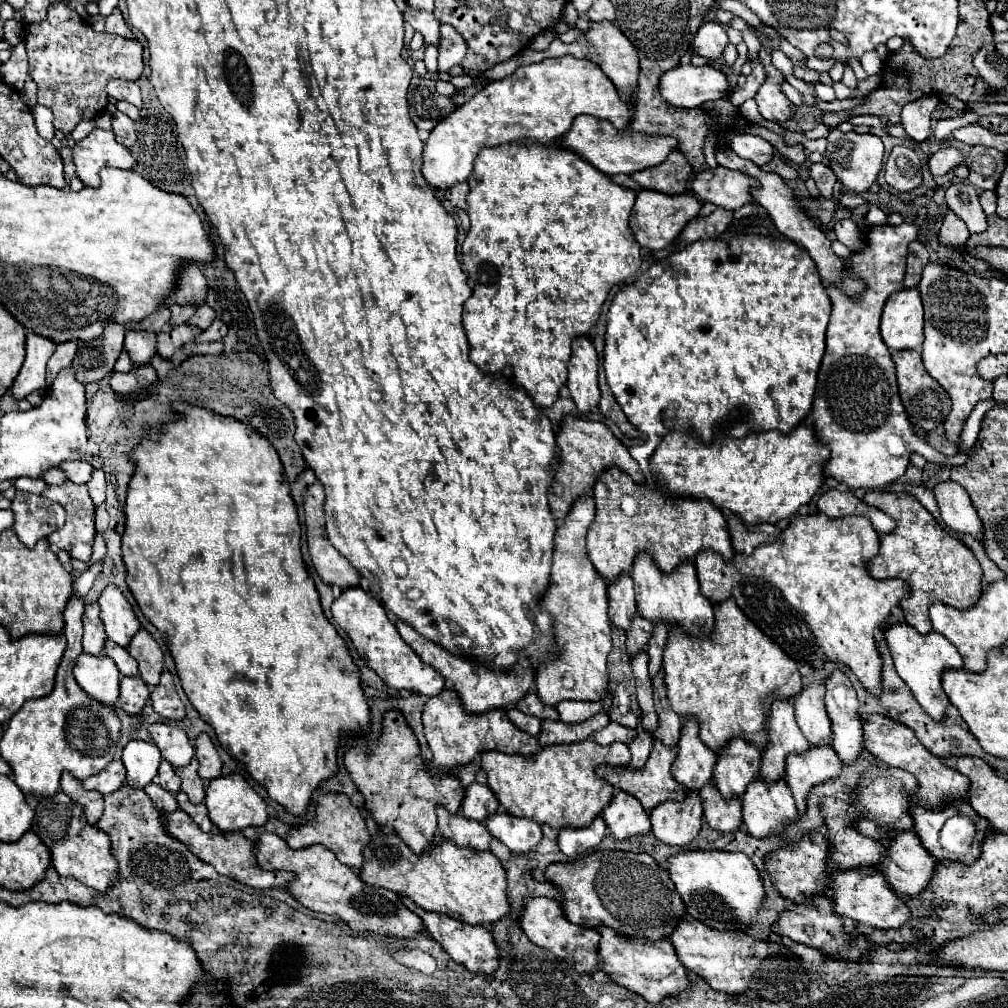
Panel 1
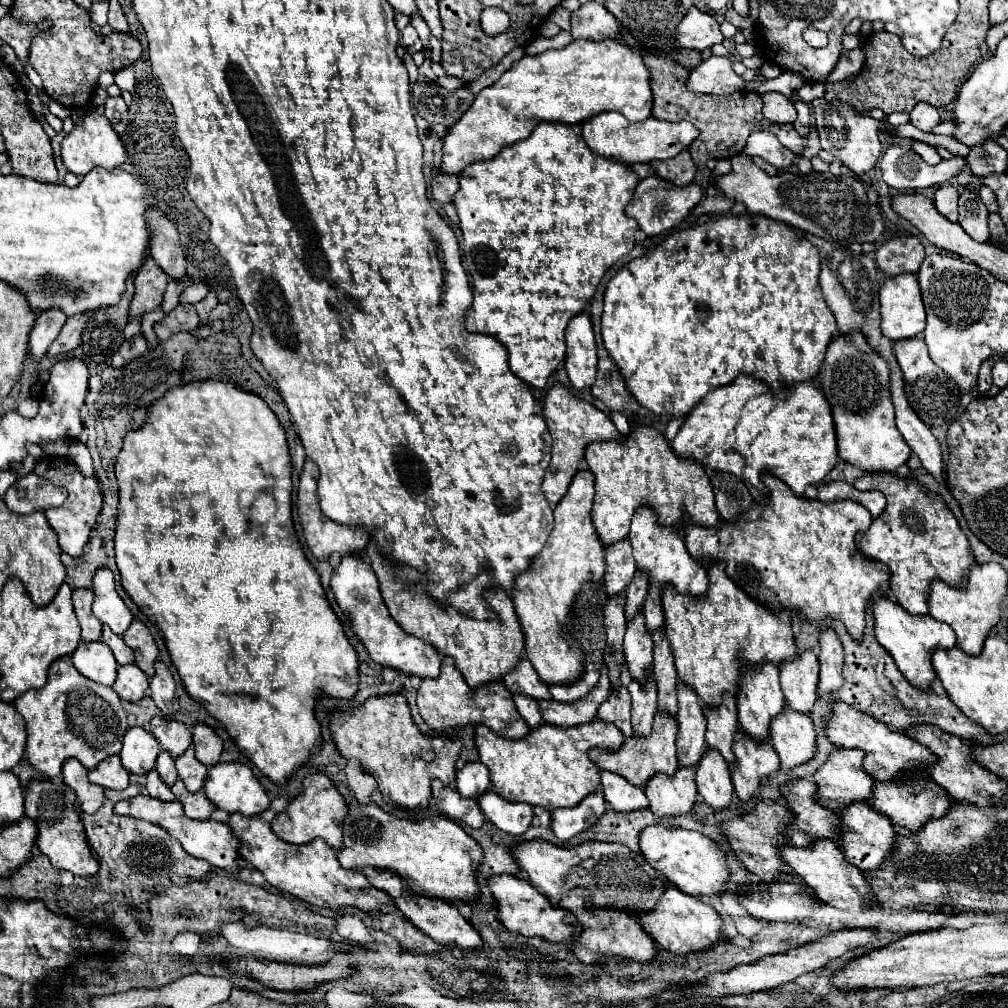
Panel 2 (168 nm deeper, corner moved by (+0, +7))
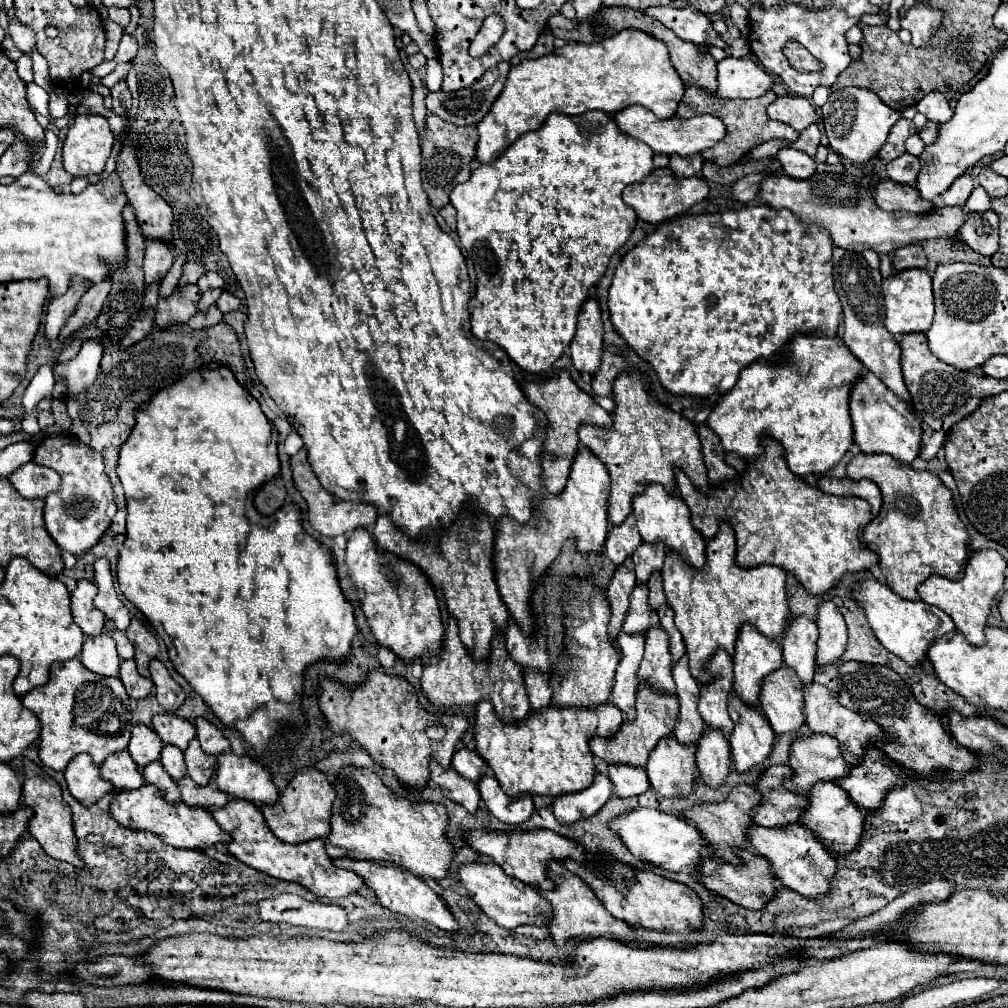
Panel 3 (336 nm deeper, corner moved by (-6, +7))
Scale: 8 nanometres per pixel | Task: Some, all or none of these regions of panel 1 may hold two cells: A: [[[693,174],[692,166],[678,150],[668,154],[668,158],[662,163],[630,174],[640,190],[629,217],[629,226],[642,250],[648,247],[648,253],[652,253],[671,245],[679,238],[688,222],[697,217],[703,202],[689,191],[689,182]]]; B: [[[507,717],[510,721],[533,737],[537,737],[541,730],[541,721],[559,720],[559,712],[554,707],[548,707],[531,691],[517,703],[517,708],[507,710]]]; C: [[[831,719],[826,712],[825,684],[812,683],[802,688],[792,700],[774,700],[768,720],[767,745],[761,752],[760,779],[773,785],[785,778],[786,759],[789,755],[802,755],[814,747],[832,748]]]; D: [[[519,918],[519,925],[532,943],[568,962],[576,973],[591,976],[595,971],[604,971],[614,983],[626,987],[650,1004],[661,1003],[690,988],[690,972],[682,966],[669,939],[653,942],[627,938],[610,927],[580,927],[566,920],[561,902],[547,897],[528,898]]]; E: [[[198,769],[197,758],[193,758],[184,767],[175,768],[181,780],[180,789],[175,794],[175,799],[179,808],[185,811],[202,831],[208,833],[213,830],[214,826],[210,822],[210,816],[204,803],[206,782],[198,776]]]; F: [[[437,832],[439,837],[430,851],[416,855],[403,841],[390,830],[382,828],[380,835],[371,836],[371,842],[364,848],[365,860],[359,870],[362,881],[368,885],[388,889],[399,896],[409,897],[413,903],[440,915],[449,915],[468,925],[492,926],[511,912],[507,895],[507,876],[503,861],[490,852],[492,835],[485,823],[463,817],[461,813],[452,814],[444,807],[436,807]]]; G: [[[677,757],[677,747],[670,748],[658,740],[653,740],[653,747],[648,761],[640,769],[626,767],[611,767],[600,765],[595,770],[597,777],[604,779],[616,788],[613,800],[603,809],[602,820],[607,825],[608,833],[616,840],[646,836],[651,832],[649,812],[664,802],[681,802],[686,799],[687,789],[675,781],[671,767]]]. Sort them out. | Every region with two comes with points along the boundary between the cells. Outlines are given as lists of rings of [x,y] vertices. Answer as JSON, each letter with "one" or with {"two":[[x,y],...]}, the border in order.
{"A":{"two":[[640,190],[658,190],[665,194],[678,194],[688,191]]},"B":{"two":[[516,708],[525,714],[536,716],[541,720]]},"C":{"two":[[791,700],[797,726],[811,745]]},"D":{"two":[[597,929],[600,936],[597,949],[603,970]]},"E":{"two":[[179,792],[183,792],[192,802],[203,802]]},"F":{"two":[[440,838],[443,837],[458,846],[469,847],[476,851],[489,851]]},"G":{"two":[[616,789],[624,790],[631,794],[648,812]]}}

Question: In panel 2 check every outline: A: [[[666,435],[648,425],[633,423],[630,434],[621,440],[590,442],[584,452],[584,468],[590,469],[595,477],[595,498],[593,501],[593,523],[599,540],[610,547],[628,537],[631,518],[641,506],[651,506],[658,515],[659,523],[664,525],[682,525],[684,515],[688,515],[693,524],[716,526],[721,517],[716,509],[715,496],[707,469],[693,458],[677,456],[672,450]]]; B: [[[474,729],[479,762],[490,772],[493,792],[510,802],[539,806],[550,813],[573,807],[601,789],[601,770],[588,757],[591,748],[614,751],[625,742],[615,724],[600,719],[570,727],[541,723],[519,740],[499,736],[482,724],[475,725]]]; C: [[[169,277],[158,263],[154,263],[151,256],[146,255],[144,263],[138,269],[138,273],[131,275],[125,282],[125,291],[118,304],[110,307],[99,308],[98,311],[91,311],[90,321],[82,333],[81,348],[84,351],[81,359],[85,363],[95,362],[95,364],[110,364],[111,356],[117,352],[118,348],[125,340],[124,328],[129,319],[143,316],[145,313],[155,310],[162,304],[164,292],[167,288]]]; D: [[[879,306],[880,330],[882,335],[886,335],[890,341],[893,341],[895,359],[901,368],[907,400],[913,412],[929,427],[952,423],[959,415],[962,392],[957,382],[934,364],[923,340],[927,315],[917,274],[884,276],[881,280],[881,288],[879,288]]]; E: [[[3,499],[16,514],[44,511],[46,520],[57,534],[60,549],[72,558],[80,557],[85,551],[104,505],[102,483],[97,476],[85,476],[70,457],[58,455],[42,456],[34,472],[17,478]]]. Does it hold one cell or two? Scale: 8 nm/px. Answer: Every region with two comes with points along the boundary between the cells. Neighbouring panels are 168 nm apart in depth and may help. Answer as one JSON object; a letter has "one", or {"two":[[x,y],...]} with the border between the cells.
{"A":"one","B":"one","C":{"two":[[135,275],[133,277],[134,291],[128,306],[129,318]]},"D":{"two":[[921,336],[906,337],[893,342]]},"E":{"two":[[34,472],[61,485],[67,491],[67,497],[60,505],[50,506],[44,511]]}}

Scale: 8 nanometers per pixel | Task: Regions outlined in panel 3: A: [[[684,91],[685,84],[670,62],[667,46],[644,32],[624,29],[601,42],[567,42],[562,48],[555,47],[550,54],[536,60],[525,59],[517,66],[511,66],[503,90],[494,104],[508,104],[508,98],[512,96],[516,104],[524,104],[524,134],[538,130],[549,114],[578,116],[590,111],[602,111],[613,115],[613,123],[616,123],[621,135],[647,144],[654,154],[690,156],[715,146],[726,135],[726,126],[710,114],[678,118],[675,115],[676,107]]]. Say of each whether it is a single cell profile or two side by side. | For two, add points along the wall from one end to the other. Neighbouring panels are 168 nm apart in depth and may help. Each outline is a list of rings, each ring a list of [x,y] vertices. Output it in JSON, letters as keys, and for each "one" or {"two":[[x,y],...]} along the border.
{"A":{"two":[[612,114],[624,107],[639,104],[660,118],[675,115]]}}

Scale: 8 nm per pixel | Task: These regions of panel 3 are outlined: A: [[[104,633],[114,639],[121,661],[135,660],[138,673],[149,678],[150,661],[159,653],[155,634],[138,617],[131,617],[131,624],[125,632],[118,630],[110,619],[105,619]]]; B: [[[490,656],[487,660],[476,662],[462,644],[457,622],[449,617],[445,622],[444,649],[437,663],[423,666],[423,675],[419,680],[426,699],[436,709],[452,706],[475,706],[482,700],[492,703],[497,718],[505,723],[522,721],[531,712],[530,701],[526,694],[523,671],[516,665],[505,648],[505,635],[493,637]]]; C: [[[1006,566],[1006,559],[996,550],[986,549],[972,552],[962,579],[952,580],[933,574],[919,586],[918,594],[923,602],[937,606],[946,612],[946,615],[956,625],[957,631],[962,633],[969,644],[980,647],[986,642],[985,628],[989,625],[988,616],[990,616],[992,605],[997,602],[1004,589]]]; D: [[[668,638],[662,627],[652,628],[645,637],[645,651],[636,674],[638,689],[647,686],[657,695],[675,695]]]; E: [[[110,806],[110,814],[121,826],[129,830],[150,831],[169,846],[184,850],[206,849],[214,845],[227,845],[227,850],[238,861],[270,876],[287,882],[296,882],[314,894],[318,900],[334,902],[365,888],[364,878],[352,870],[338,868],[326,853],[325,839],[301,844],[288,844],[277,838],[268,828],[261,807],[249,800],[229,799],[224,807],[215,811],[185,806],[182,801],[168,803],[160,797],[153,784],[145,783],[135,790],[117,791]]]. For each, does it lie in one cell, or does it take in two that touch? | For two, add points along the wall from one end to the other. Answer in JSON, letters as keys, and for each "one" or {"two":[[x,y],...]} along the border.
{"A":{"two":[[125,632],[125,636],[134,648],[133,659]]},"B":"one","C":"one","D":"one","E":{"two":[[211,812],[215,821],[231,836],[231,841],[226,844]]}}

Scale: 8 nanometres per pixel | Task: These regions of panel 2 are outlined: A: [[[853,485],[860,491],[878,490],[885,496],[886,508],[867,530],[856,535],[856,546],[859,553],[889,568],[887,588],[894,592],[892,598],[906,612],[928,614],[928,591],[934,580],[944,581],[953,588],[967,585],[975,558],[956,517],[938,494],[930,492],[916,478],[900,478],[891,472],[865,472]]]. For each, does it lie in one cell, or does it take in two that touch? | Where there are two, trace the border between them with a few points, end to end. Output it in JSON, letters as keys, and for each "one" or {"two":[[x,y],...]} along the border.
{"A":"one"}

